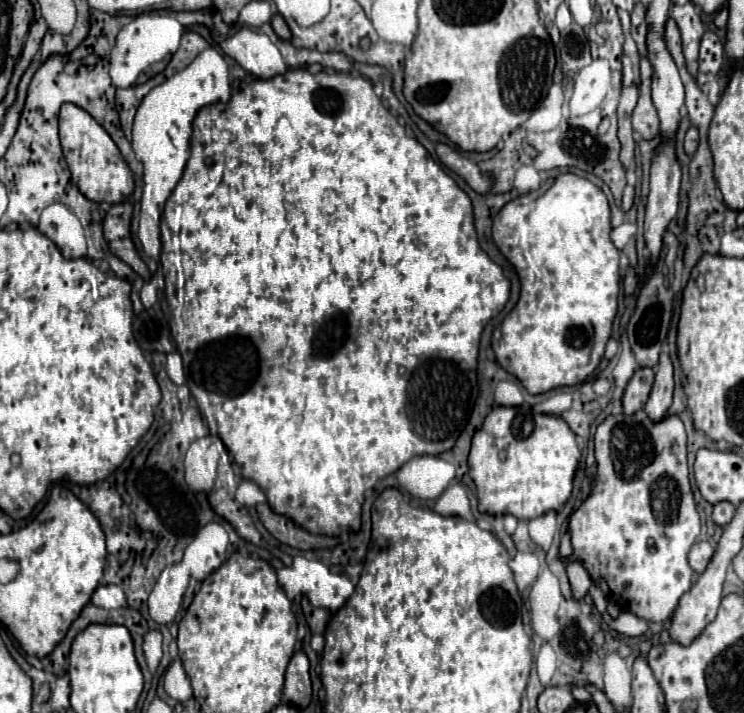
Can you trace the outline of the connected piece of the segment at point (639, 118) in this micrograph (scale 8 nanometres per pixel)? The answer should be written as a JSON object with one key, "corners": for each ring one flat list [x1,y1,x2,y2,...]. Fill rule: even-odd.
{"corners":[[641,57,641,85,639,85,639,101,633,111,633,129,643,139,653,139,659,133,659,117,651,99,651,63,647,57]]}

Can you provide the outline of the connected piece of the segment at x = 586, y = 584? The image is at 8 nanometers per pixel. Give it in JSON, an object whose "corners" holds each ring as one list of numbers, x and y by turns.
{"corners":[[571,561,567,565,567,575,569,575,571,587,573,587,573,595,577,599,583,599,587,595,587,589,591,587,591,577,589,577,585,565,581,561]]}

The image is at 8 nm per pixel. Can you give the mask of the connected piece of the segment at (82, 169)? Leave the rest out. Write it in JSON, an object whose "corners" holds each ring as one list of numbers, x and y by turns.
{"corners":[[65,103,59,113,59,137,65,161,71,171,71,179,87,199,97,203,121,203,127,195,133,193,131,169,127,167,109,133,87,111,73,103]]}

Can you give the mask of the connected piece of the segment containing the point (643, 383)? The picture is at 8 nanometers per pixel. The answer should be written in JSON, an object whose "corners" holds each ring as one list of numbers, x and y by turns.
{"corners":[[639,367,631,381,627,383,627,389,623,393,623,413,625,415,631,415,639,409,643,409,647,397,649,397,649,391,651,391,651,385,653,385,653,369,651,367]]}

